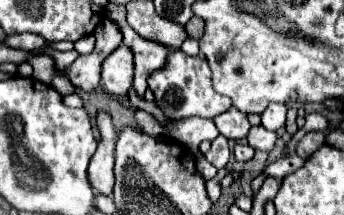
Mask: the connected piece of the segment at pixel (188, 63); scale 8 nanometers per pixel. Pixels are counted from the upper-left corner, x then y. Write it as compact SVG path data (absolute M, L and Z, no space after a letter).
M182 50L170 52L164 68L150 74L148 88L154 92L156 104L164 112L164 116L172 120L190 116L216 118L218 114L226 112L232 106L232 100L228 96L222 96L212 88L212 72L208 62L200 56L188 56Z

